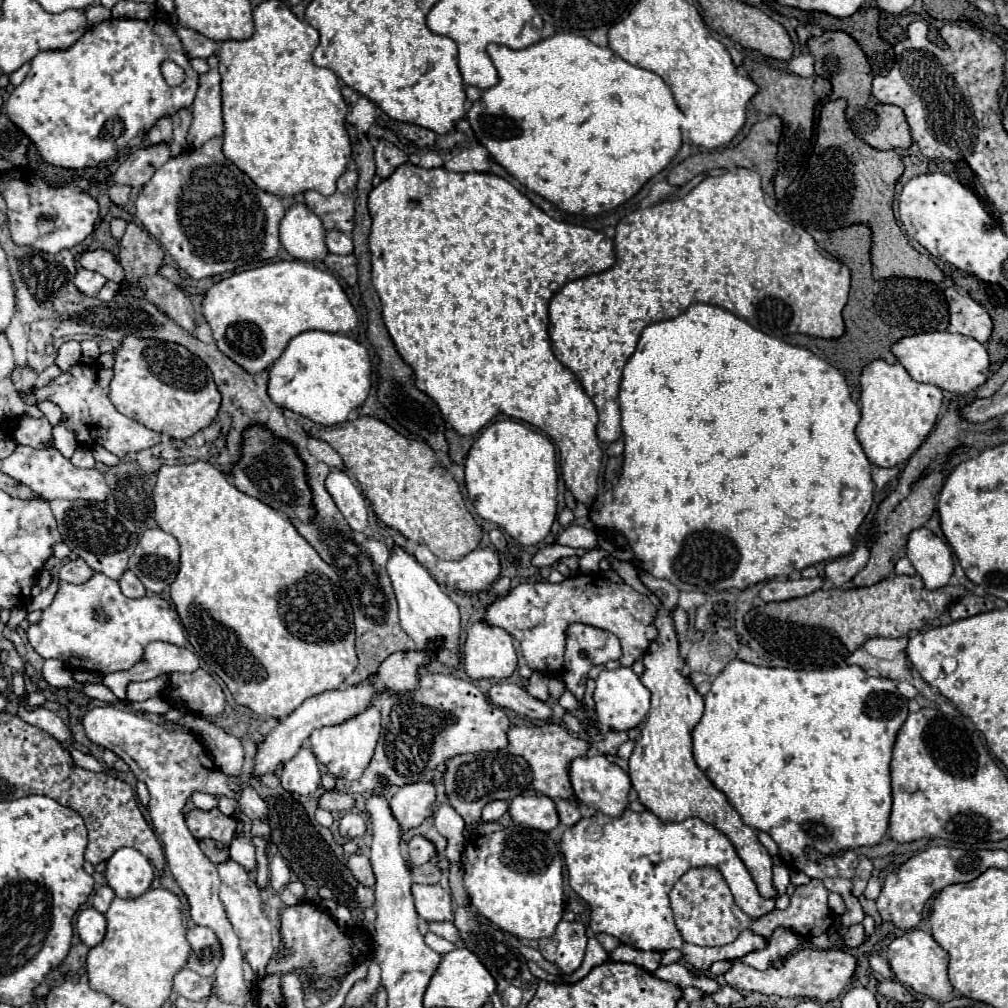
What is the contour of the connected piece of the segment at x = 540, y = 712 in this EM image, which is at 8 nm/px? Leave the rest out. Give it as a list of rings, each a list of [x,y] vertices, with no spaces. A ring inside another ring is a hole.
[[[497,683],[489,689],[489,699],[493,705],[511,709],[519,715],[527,715],[531,719],[549,719],[551,707],[547,703],[541,703],[539,699],[533,699],[523,687],[515,683]]]

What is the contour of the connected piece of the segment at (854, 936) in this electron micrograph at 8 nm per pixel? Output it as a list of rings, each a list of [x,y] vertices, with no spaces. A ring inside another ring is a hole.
[[[851,925],[843,937],[845,945],[847,947],[859,947],[863,941],[865,941],[865,931],[863,931],[863,925]]]

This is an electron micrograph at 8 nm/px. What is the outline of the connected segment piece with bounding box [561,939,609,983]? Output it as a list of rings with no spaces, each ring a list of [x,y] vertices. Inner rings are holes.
[[[589,939],[589,945],[587,945],[587,959],[581,963],[581,967],[577,969],[577,971],[573,971],[571,975],[563,975],[561,979],[563,981],[567,981],[567,983],[575,983],[577,979],[583,979],[593,967],[597,967],[597,965],[601,965],[601,963],[605,963],[607,961],[607,951],[599,945],[599,941],[597,939]]]

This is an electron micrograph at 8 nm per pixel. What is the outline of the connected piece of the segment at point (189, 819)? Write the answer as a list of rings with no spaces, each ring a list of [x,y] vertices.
[[[217,807],[211,811],[193,809],[185,813],[185,823],[195,839],[215,839],[223,845],[231,845],[231,841],[237,837],[237,821],[235,817],[223,815]]]

